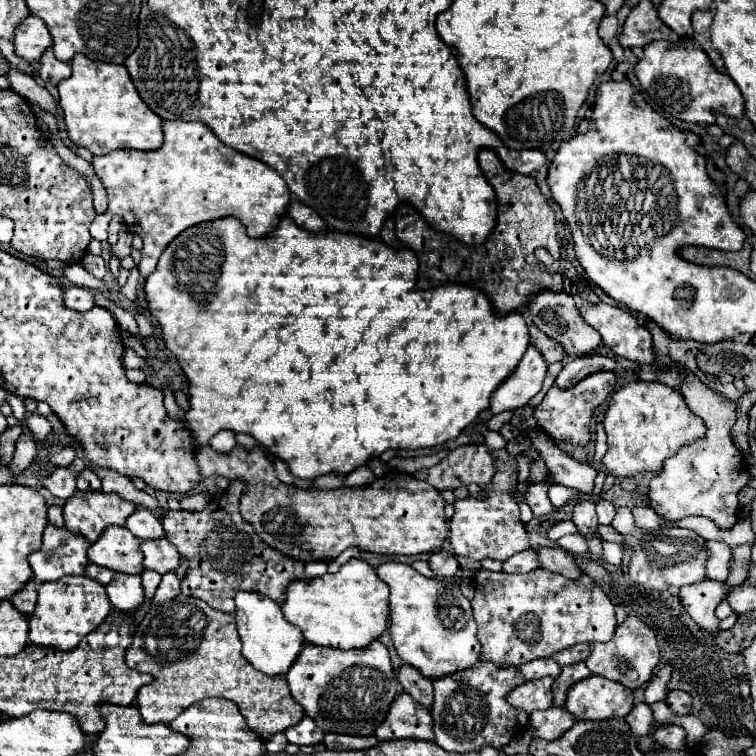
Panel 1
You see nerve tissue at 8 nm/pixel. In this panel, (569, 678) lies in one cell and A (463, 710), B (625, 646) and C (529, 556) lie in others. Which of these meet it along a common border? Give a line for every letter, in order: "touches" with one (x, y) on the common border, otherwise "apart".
A: apart
B: touches (587, 668)
C: apart

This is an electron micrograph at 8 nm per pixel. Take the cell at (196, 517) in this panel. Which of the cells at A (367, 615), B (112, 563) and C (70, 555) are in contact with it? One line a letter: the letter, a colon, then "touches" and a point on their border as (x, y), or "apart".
A: touches (299, 578)
B: apart
C: apart

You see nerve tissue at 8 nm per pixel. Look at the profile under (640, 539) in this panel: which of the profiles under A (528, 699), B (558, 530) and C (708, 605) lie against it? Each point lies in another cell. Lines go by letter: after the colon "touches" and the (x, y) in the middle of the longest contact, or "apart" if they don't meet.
A: apart
B: apart
C: touches (694, 582)

